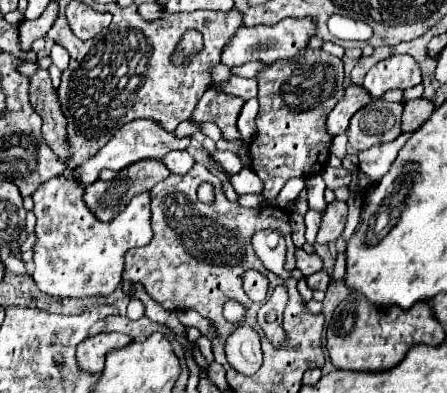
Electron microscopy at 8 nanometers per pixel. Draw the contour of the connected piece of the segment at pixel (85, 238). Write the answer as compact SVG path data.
M62 175L62 177L52 177L50 181L46 181L44 185L40 185L36 191L34 191L34 215L38 217L36 221L36 245L34 245L34 273L32 273L32 279L34 283L38 285L40 291L44 291L46 295L54 295L54 297L72 297L72 299L84 299L84 297L94 297L94 295L110 295L114 293L120 283L122 283L122 271L124 271L124 253L132 247L140 247L140 245L146 245L152 237L152 229L150 229L150 195L148 193L142 193L142 195L136 195L128 205L126 209L112 221L104 223L100 219L96 219L96 215L88 209L88 205L84 203L84 187L76 181L70 181L70 177Z

